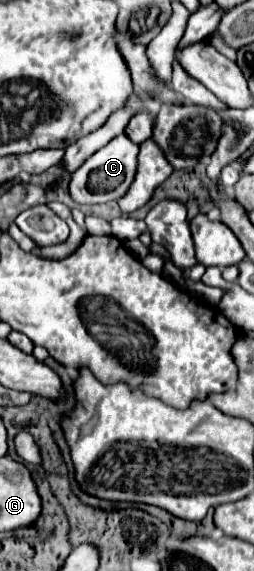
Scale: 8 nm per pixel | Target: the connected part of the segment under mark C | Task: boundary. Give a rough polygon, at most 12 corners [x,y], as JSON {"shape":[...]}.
{"shape":[[114,137],[72,173],[78,205],[120,199],[134,181],[136,143]]}

